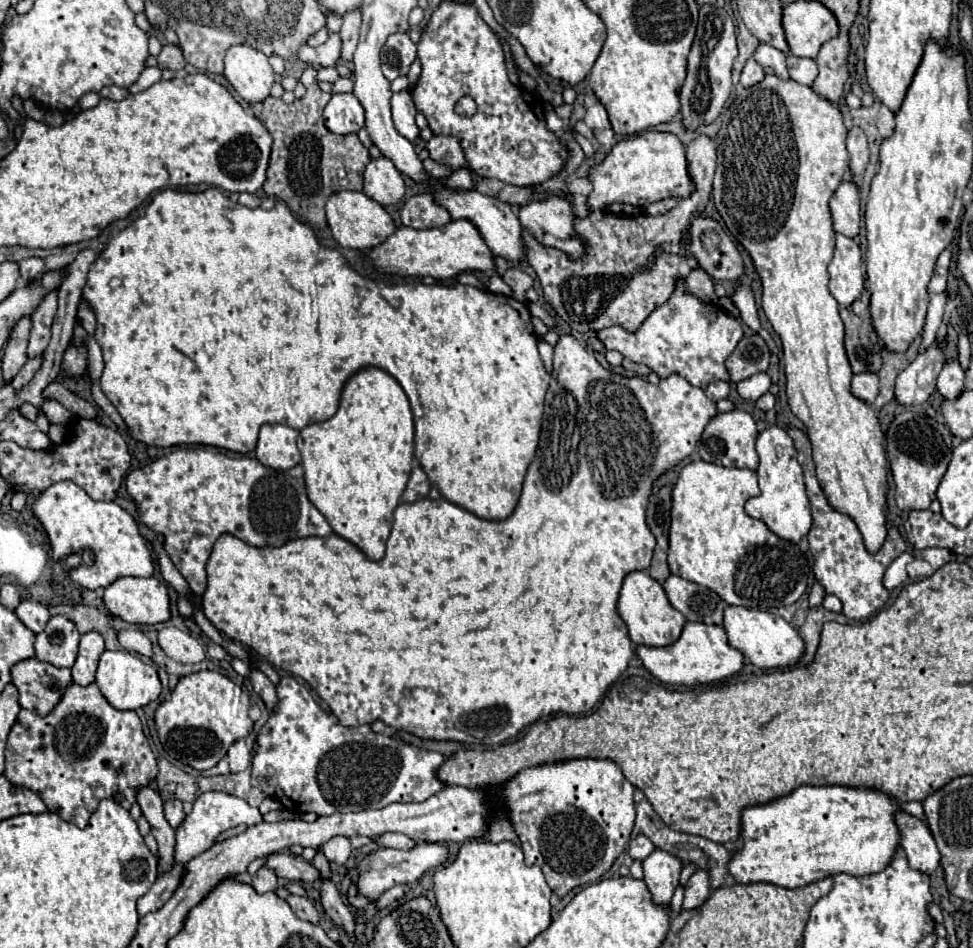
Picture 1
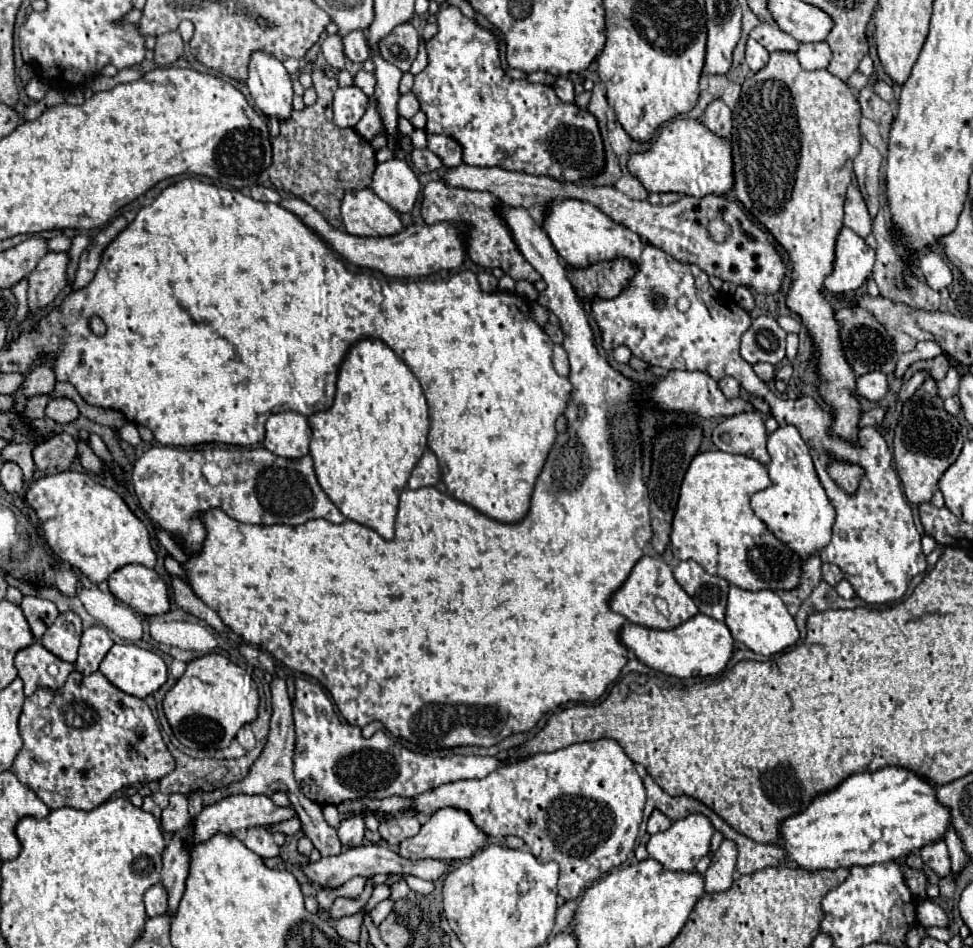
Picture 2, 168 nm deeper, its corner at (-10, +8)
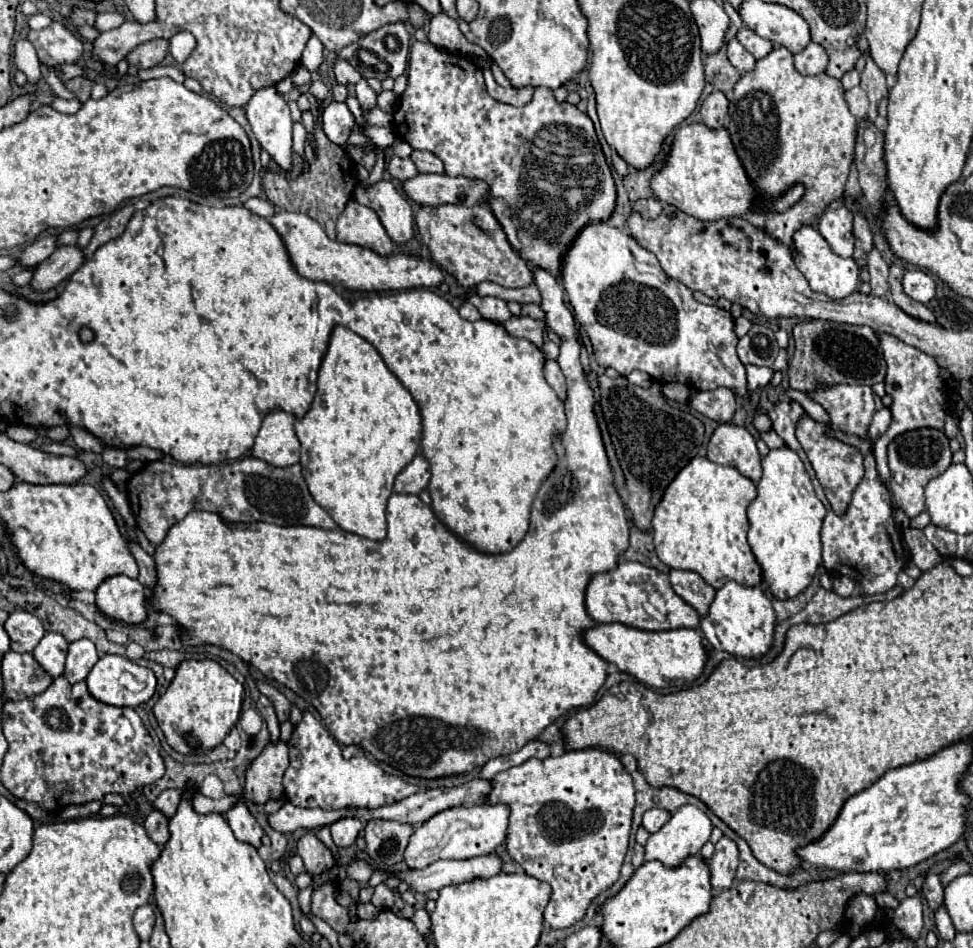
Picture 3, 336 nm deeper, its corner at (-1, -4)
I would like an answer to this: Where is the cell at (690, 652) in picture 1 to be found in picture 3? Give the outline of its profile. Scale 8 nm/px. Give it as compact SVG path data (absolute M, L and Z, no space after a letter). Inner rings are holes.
M607 623L587 629L583 637L585 643L605 661L615 663L621 671L637 677L641 683L655 689L667 689L667 687L685 689L703 675L709 657L699 629L639 631L633 627L625 627L621 623Z

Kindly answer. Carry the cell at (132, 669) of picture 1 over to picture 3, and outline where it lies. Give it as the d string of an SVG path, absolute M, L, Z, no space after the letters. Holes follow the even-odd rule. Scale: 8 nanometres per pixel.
M103 655L87 677L89 693L101 703L117 705L117 707L137 707L137 705L149 701L155 693L155 683L157 681L155 681L155 675L151 669L137 665L135 661L121 657L121 655Z

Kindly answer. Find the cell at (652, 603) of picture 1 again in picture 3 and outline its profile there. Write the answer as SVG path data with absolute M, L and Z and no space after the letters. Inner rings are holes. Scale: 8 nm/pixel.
M621 561L617 569L595 575L587 585L585 607L595 623L623 623L643 631L699 627L697 611L671 589L669 577L653 567L633 561Z

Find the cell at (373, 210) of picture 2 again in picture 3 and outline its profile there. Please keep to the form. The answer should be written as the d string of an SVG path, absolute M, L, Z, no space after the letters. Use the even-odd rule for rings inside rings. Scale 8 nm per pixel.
M349 201L337 219L337 241L373 249L379 255L391 255L393 241L371 207Z

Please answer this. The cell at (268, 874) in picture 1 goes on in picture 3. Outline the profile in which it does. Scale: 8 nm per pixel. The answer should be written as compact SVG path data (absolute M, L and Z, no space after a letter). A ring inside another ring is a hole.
M237 803L235 807L231 807L227 811L227 823L233 831L233 835L237 839L241 839L241 843L249 843L255 849L261 847L261 837L263 837L263 829L257 823L257 819L249 813L245 803Z

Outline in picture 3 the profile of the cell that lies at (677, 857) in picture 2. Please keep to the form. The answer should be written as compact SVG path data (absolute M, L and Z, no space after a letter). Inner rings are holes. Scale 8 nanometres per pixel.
M683 805L671 819L649 837L645 845L645 861L661 861L665 867L679 867L687 857L697 855L701 847L709 841L711 835L711 821L709 817L695 805Z

